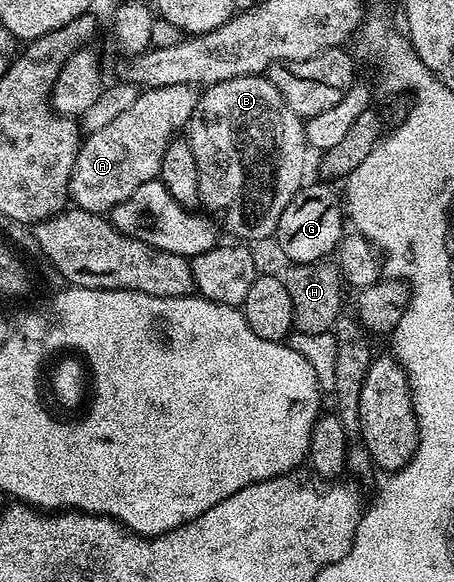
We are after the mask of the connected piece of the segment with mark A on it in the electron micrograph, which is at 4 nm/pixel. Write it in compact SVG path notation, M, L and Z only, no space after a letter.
M193 84L145 89L120 118L104 126L104 130L89 133L82 149L76 152L76 166L70 179L71 201L85 212L106 214L140 190L142 184L155 179L162 170L164 150L181 133L178 131L189 125L199 95L199 89Z

